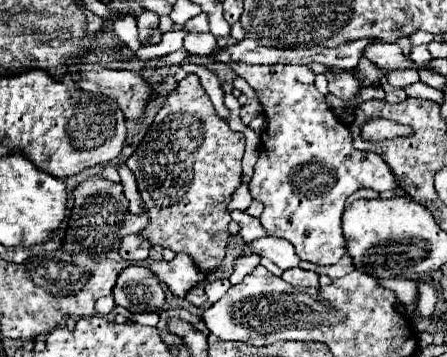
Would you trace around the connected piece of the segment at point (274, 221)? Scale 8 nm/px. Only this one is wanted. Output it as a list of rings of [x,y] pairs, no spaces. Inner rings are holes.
[[[219,53],[219,55],[217,55],[217,59],[219,59],[219,61],[223,61],[223,63],[227,63],[227,65],[231,65],[231,67],[233,67],[233,69],[235,69],[235,73],[237,73],[237,75],[239,75],[239,77],[243,77],[243,79],[245,79],[245,81],[247,81],[247,83],[249,83],[249,85],[251,85],[251,87],[253,87],[253,89],[255,89],[255,91],[257,91],[257,97],[259,97],[259,101],[261,101],[261,105],[263,105],[263,115],[265,115],[265,117],[267,117],[267,127],[265,127],[265,133],[263,133],[263,135],[261,135],[261,151],[259,151],[259,159],[257,159],[257,163],[255,163],[255,173],[253,173],[253,179],[251,179],[251,183],[249,183],[249,189],[251,189],[251,195],[253,195],[253,199],[258,199],[258,200],[259,200],[259,201],[261,201],[261,203],[263,203],[263,205],[265,205],[265,209],[263,209],[263,215],[261,215],[261,223],[263,223],[263,227],[265,227],[265,229],[267,229],[267,231],[269,231],[269,235],[273,235],[273,237],[281,237],[281,239],[287,239],[287,241],[289,241],[289,243],[293,243],[293,247],[295,247],[295,251],[297,251],[297,255],[299,255],[299,257],[301,257],[301,259],[303,259],[303,261],[309,261],[309,263],[315,263],[315,265],[333,265],[333,263],[337,263],[337,261],[339,261],[339,259],[341,259],[341,257],[343,257],[343,255],[345,255],[345,253],[347,253],[347,249],[345,249],[345,237],[343,237],[343,231],[341,231],[341,215],[343,215],[343,207],[345,207],[345,199],[347,199],[347,197],[349,197],[349,195],[351,195],[351,193],[355,193],[355,191],[357,191],[357,189],[365,189],[365,187],[369,187],[369,189],[375,189],[375,191],[379,191],[379,193],[381,193],[381,191],[393,191],[393,193],[395,193],[395,195],[401,195],[401,193],[403,193],[403,195],[405,195],[405,191],[401,191],[401,185],[397,185],[397,181],[393,181],[393,171],[391,171],[391,169],[389,169],[389,165],[385,165],[385,161],[383,161],[383,159],[381,159],[381,157],[379,157],[379,155],[375,155],[375,153],[371,153],[371,151],[359,151],[359,149],[355,149],[355,147],[353,147],[353,137],[351,137],[351,131],[349,131],[349,127],[347,127],[347,125],[345,125],[345,123],[343,123],[343,121],[339,121],[339,119],[337,119],[337,117],[335,117],[335,113],[333,113],[333,111],[331,111],[331,109],[327,109],[327,103],[325,103],[325,95],[323,95],[323,93],[319,93],[319,91],[317,91],[317,87],[315,87],[315,73],[313,73],[313,71],[311,71],[311,69],[309,69],[309,67],[307,67],[307,65],[247,65],[247,63],[233,63],[233,61],[229,61],[229,55],[227,55],[227,53]],[[309,161],[310,161],[310,164],[312,164],[312,163],[317,163],[317,164],[318,164],[318,165],[320,165],[320,166],[321,166],[321,173],[317,173],[317,171],[315,171],[315,167],[305,167],[305,166],[307,166],[307,165],[308,165],[308,164],[309,164]],[[301,167],[305,167],[305,169],[303,169],[303,171],[305,171],[305,173],[303,173],[303,171],[301,171],[301,173],[299,173],[299,177],[297,177],[297,179],[299,179],[299,193],[295,193],[295,192],[296,192],[296,190],[297,190],[297,188],[296,188],[296,185],[295,185],[295,184],[294,184],[294,183],[292,183],[292,181],[291,181],[291,180],[292,180],[292,179],[293,179],[293,177],[294,177],[294,174],[295,174],[295,172],[296,172],[296,170],[298,170],[298,169],[299,169],[299,168],[301,168]]]

